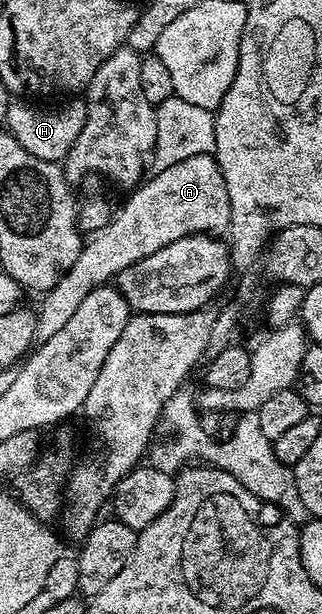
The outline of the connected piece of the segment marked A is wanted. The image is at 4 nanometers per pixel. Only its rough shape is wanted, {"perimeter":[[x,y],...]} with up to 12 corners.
{"perimeter":[[217,158],[137,186],[43,294],[47,341],[93,289],[189,234],[225,232]]}

